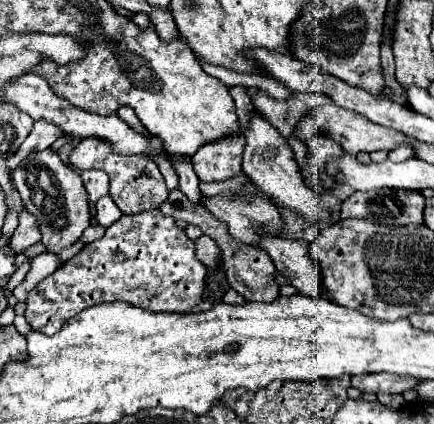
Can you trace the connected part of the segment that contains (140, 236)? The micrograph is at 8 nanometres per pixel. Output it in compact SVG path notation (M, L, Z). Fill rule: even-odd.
M161 210L141 212L127 216L123 214L113 222L101 240L85 244L79 254L59 266L51 276L41 280L27 296L25 318L29 326L47 336L61 330L61 326L85 308L101 302L129 302L133 306L145 306L151 312L185 312L203 300L203 286L207 268L195 258L195 244L185 236L185 230L175 224L171 216L163 216Z

